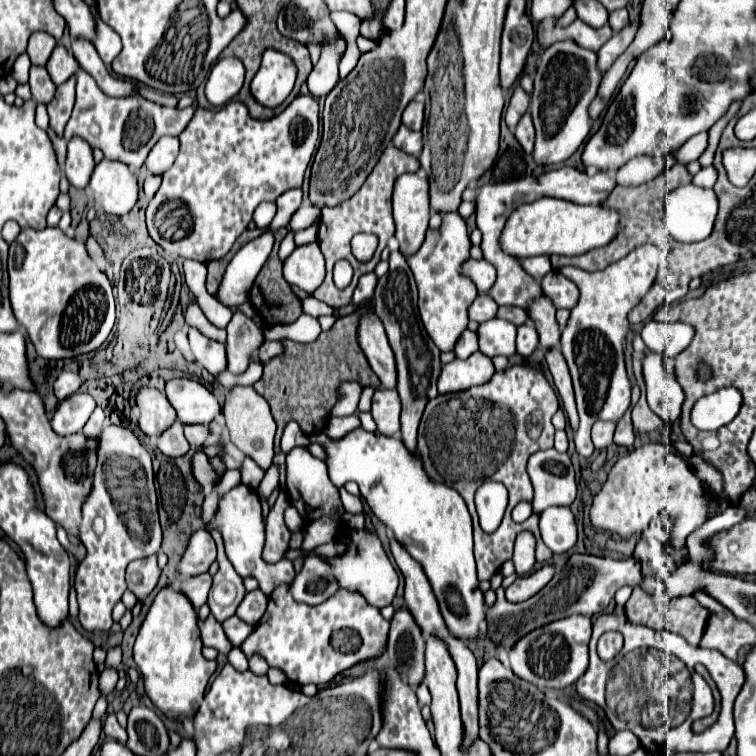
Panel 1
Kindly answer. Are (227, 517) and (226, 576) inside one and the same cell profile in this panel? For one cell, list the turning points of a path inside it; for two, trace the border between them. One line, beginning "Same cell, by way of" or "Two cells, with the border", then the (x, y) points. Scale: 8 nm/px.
Two cells, with the border (214, 528), (218, 529), (222, 534), (228, 560), (232, 563), (234, 570), (243, 577)

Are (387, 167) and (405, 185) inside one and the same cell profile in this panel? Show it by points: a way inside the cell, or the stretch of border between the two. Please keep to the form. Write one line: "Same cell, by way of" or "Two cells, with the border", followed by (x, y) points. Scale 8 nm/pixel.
Two cells, with the border (395, 236), (395, 222), (393, 219), (392, 196), (394, 193), (394, 186), (396, 180), (400, 176), (403, 176), (404, 174), (420, 173)

